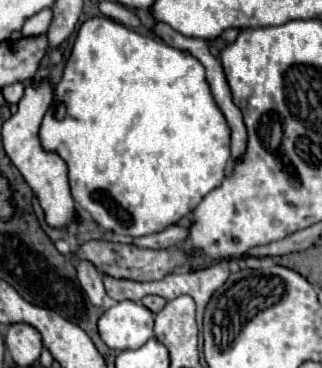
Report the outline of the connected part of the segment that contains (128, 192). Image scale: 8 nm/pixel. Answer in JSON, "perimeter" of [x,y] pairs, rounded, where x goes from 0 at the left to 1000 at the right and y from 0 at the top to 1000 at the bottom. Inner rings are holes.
{"perimeter":[[[289,46],[270,52],[233,106],[220,155],[208,166],[202,198],[189,226],[171,242],[171,269],[196,274],[208,285],[208,307],[189,329],[177,329],[165,318],[165,307],[146,307],[127,340],[127,389],[146,410],[177,410],[183,427],[208,443],[214,454],[214,508],[220,508],[220,530],[233,541],[233,552],[270,573],[283,584],[283,595],[314,611],[332,628],[351,628],[363,639],[394,639],[394,644],[444,644],[444,639],[469,639],[469,633],[494,633],[531,611],[543,611],[556,595],[568,595],[575,584],[587,584],[618,552],[624,541],[674,514],[699,476],[705,476],[705,448],[717,432],[717,356],[711,340],[686,307],[686,296],[674,291],[655,247],[649,247],[649,226],[637,215],[637,182],[624,182],[624,171],[612,160],[599,160],[587,144],[556,139],[543,128],[525,128],[512,117],[494,117],[469,101],[432,95],[345,52],[326,46]]]}

